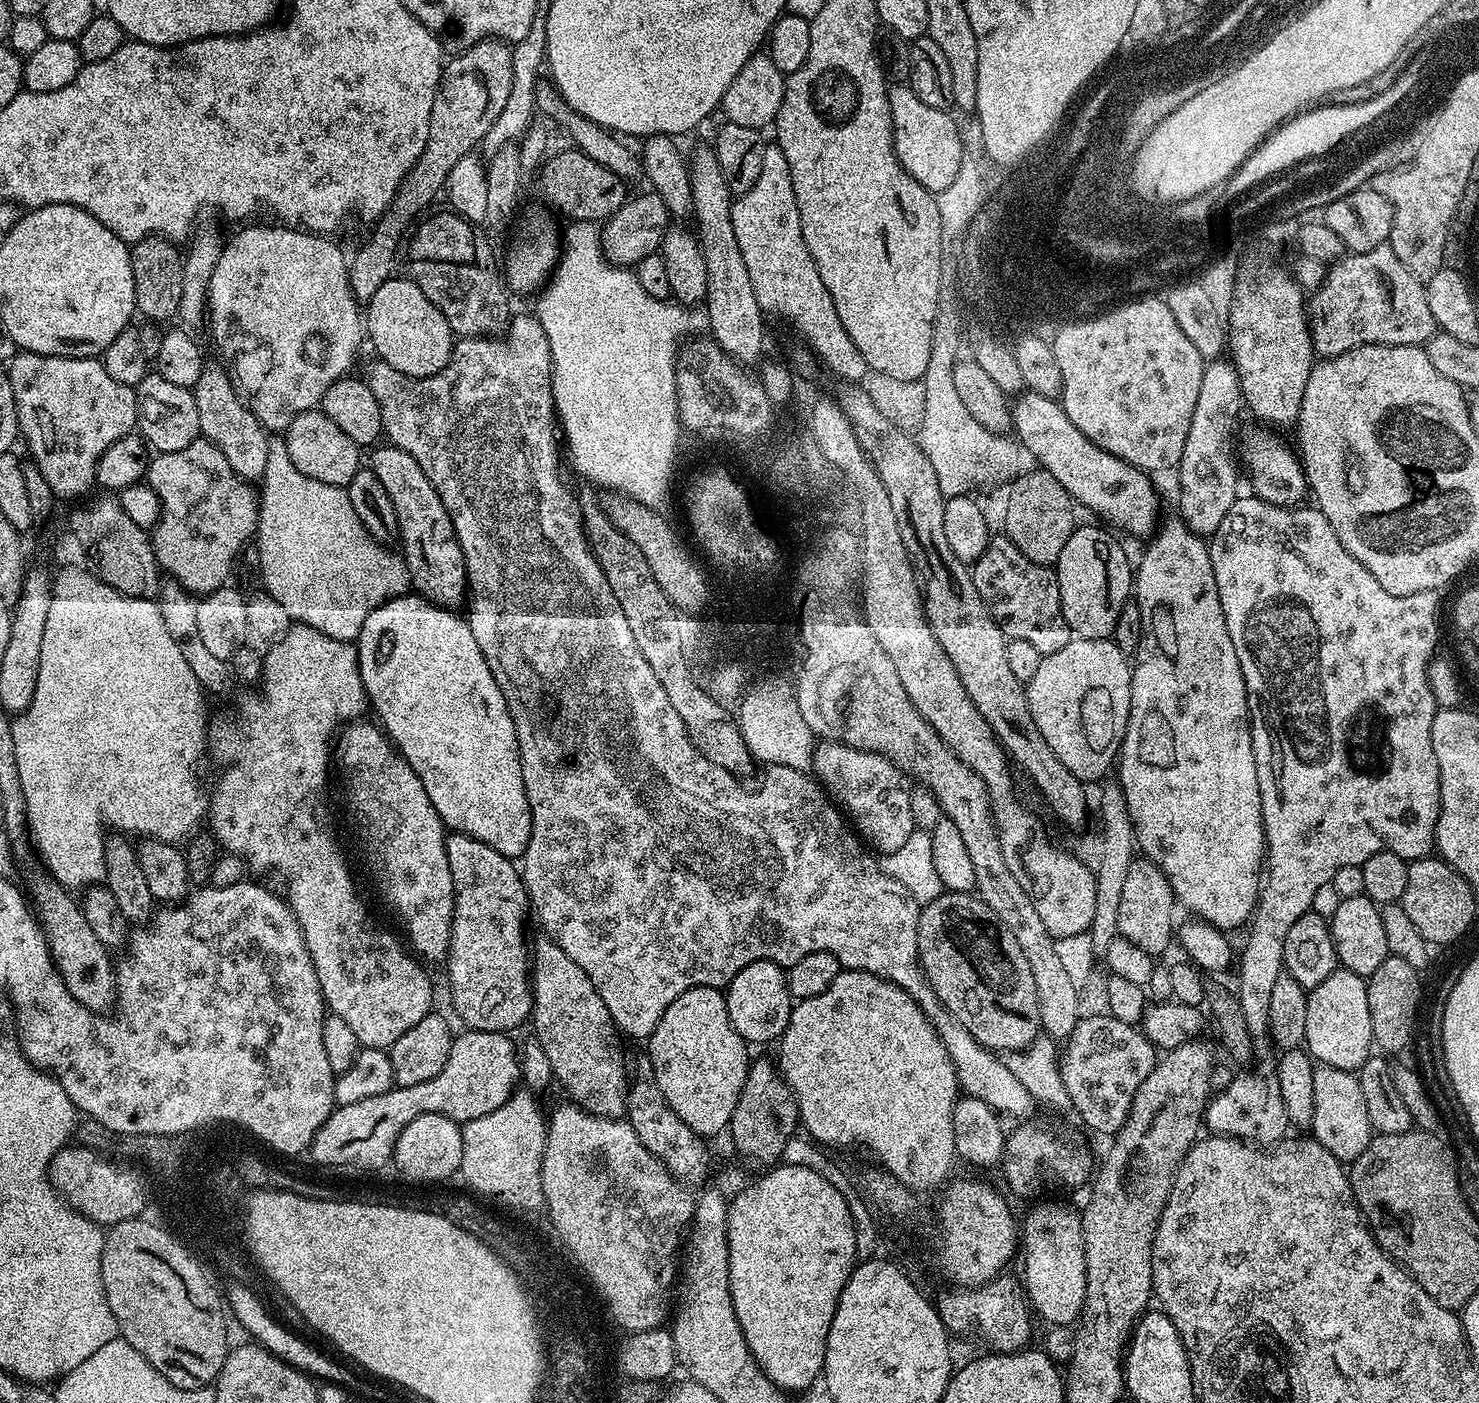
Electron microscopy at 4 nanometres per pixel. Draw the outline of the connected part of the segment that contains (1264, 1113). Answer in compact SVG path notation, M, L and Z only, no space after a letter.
M1255 494L1241 495L1226 510L1222 526L1207 541L1210 554L1210 566L1214 566L1214 582L1218 582L1218 598L1222 602L1222 614L1226 618L1226 630L1230 630L1230 642L1238 654L1242 666L1242 678L1246 682L1248 711L1252 725L1252 749L1254 766L1258 770L1258 790L1262 798L1262 818L1264 819L1264 843L1266 845L1266 879L1263 881L1256 910L1247 927L1248 937L1244 940L1244 949L1239 949L1240 977L1234 983L1234 991L1242 1006L1242 1018L1246 1018L1246 1030L1252 1035L1252 1054L1256 1069L1233 1075L1230 1086L1219 1089L1207 1101L1203 1123L1208 1124L1213 1133L1221 1136L1235 1136L1237 1140L1246 1140L1257 1146L1271 1146L1287 1137L1290 1131L1286 1102L1282 1102L1282 1090L1278 1090L1276 1073L1277 1053L1268 1033L1269 1001L1274 982L1284 971L1284 947L1286 934L1290 926L1310 911L1314 902L1314 890L1323 884L1331 884L1334 874L1342 866L1360 866L1379 852L1398 854L1398 858L1409 862L1423 860L1433 855L1436 846L1436 823L1440 813L1440 771L1434 758L1432 745L1432 727L1438 711L1438 705L1432 693L1432 684L1428 680L1430 663L1428 659L1436 652L1436 643L1440 640L1440 596L1436 592L1419 592L1395 596L1390 590L1382 590L1378 578L1354 558L1342 546L1334 526L1315 506L1297 506L1283 508L1260 500Z

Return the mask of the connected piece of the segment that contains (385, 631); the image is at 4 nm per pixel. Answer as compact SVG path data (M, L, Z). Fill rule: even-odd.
M405 594L393 596L385 604L380 604L362 622L362 630L355 641L356 652L360 656L360 673L364 689L368 695L371 711L376 711L379 723L382 725L387 737L396 746L396 751L404 757L404 761L412 767L414 774L422 782L434 810L438 810L440 820L445 829L465 832L470 838L478 838L478 842L486 842L486 846L494 846L498 854L509 858L523 857L526 846L530 842L532 829L532 815L526 798L526 790L522 782L522 766L520 765L520 747L518 738L514 734L514 722L510 718L510 710L506 706L506 698L494 682L494 674L490 674L490 666L486 666L486 658L482 658L482 650L478 650L478 642L474 642L474 634L470 630L467 619L451 608L441 608L431 600L424 599L419 594Z

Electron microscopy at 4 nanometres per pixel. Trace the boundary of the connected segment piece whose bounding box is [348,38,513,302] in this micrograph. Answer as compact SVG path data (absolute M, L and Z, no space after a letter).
M495 38L479 40L474 46L457 51L453 56L456 57L453 60L451 57L444 65L444 71L440 73L440 85L434 94L434 106L430 110L430 134L418 162L409 170L408 177L401 182L392 205L371 227L373 230L368 241L356 253L351 253L348 261L348 277L350 290L355 294L357 301L367 302L370 298L374 298L374 294L378 294L378 286L393 279L392 263L396 260L396 247L399 246L400 239L402 239L401 244L405 239L413 223L412 216L419 217L420 208L426 207L436 195L440 196L444 192L444 183L447 182L447 175L450 174L454 164L464 155L471 153L476 148L475 144L477 146L483 141L484 135L496 124L503 107L506 106L511 90L513 66L511 64L512 48L505 41Z

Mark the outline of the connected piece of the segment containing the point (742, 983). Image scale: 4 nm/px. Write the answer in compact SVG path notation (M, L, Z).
M773 960L750 962L728 983L728 1013L734 1030L749 1045L768 1044L779 1041L781 1034L790 1022L794 1001L788 989L785 969Z

